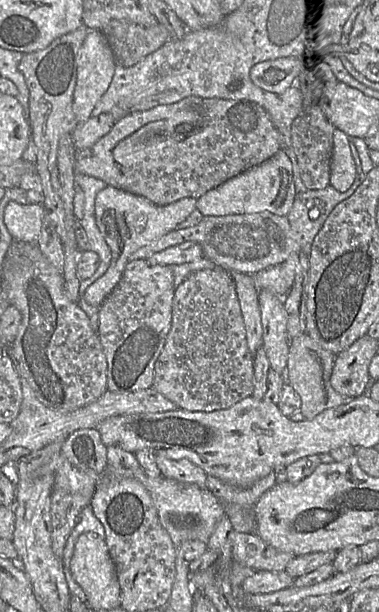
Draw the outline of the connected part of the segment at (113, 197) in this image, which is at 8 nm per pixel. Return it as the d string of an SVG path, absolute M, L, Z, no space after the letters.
M107 185L104 189L99 191L95 197L95 219L97 227L111 250L112 259L106 273L85 289L81 299L92 306L100 307L121 279L129 261L129 256L139 248L146 246L175 230L177 225L184 221L196 209L197 200L195 198L182 198L169 205L159 206L143 196L129 193L111 185Z

